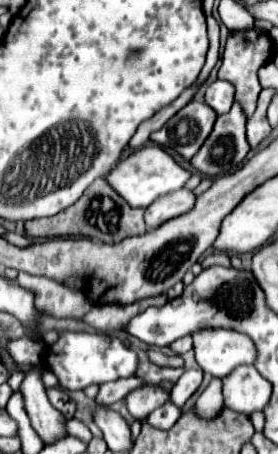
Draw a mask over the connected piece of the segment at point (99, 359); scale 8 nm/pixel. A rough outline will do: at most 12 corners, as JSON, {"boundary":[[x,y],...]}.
{"boundary":[[63,331],[47,363],[63,389],[135,375],[111,335]]}

